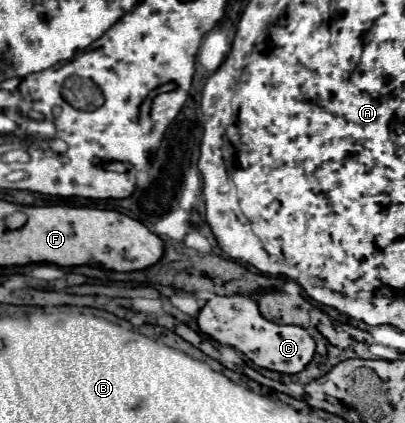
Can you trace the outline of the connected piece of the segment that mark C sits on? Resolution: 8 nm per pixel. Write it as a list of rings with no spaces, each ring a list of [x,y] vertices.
[[[231,295],[231,297],[213,297],[199,313],[199,329],[213,337],[223,345],[231,345],[245,353],[255,365],[279,371],[279,373],[299,373],[315,353],[313,337],[299,325],[277,325],[259,315],[255,299],[247,295]]]

